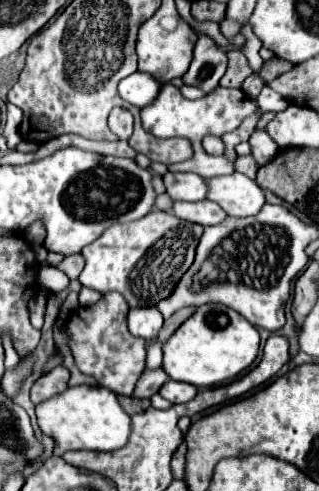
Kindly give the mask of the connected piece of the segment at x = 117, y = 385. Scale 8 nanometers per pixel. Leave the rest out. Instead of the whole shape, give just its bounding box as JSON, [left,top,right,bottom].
[67,294,145,396]

